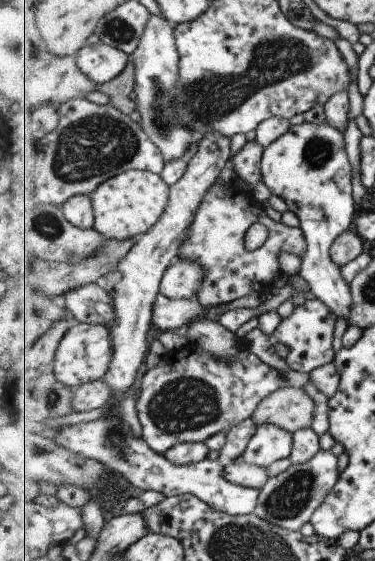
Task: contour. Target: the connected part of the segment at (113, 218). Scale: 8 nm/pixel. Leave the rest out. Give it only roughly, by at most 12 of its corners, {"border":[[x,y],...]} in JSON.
{"border":[[130,170],[92,192],[95,228],[136,240],[169,207],[171,187]]}

